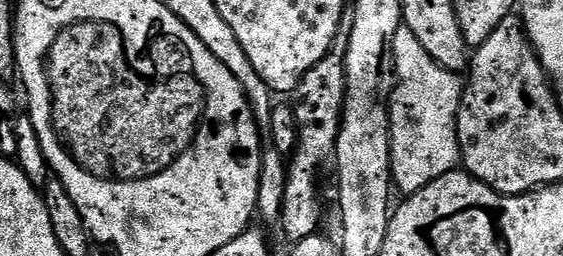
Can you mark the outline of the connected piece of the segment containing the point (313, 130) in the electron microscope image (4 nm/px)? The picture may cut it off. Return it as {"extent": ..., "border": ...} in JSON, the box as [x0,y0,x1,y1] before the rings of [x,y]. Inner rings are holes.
{"extent":[283,17,351,240],"border":[[[344,17],[339,22],[339,32],[335,34],[335,44],[329,54],[296,85],[293,92],[295,121],[299,129],[299,142],[290,156],[287,167],[287,188],[283,191],[283,219],[295,230],[296,240],[316,234],[319,223],[319,187],[315,184],[315,174],[323,162],[335,153],[335,142],[339,127],[343,124],[343,102],[347,92],[347,74],[343,56],[347,53],[347,42],[351,32],[351,20]],[[339,83],[339,84],[335,84]]]}

